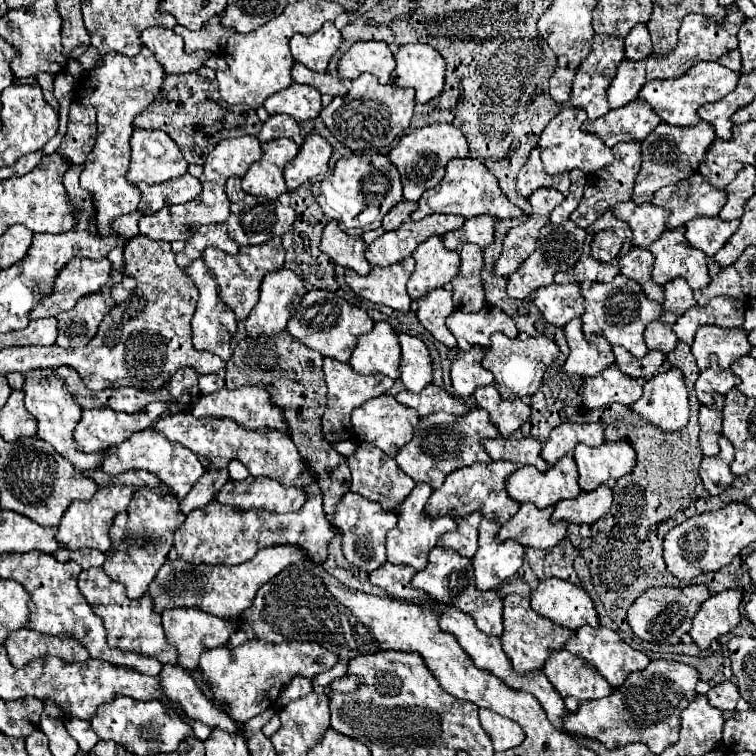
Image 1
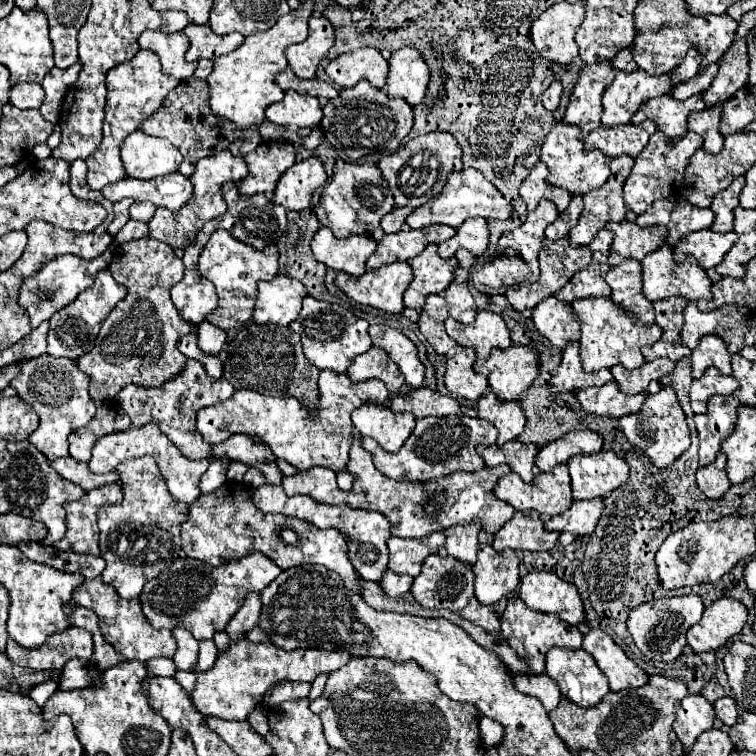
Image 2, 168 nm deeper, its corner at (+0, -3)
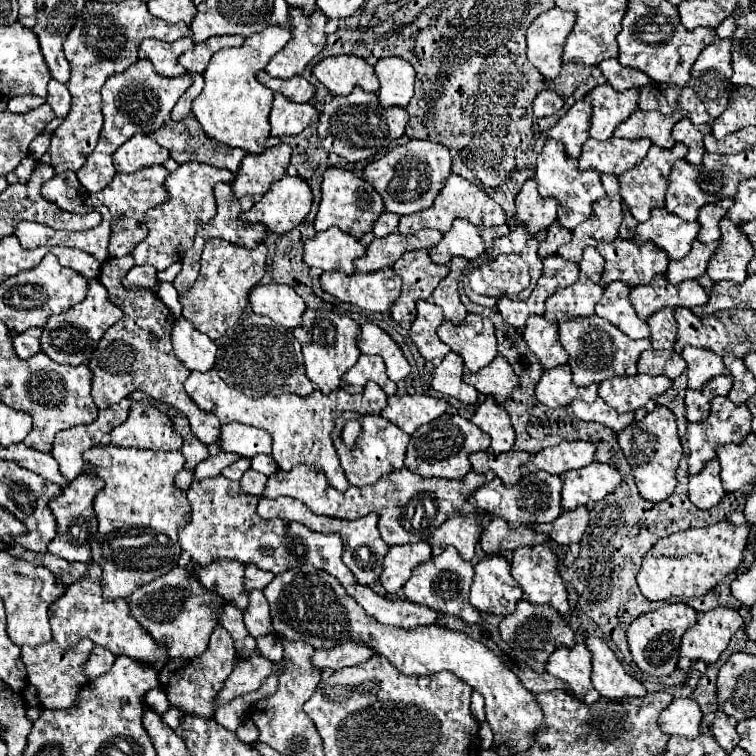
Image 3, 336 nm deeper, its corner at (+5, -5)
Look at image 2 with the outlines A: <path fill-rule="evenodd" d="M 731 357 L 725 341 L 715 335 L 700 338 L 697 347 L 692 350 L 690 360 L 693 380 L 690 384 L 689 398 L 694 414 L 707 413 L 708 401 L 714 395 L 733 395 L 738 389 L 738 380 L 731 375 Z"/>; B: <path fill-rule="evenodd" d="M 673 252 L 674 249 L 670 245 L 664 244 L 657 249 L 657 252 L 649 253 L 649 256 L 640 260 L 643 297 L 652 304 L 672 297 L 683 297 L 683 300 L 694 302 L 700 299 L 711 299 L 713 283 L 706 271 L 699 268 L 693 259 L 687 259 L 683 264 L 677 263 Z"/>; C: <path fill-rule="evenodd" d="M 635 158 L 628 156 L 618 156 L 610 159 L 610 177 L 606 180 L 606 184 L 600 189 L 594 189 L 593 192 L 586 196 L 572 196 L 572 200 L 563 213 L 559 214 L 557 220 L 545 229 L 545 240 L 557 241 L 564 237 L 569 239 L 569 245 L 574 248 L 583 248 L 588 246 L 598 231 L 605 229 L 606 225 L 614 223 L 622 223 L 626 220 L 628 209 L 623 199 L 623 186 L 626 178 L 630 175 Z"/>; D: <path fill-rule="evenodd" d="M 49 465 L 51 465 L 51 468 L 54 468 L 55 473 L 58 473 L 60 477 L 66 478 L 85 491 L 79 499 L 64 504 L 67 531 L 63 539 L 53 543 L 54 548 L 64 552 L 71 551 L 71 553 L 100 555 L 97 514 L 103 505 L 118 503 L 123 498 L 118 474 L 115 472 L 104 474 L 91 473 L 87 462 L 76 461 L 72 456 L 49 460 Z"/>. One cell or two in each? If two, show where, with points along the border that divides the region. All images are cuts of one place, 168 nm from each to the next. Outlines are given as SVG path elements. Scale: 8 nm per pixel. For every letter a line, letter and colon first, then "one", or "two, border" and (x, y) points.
A: two, border (730, 375), (723, 374), (717, 368), (710, 366), (698, 378), (693, 378)
B: one
C: two, border (583, 196), (582, 210), (577, 218), (577, 222), (568, 232), (567, 236)
D: two, border (118, 484), (115, 482), (102, 484), (85, 491)

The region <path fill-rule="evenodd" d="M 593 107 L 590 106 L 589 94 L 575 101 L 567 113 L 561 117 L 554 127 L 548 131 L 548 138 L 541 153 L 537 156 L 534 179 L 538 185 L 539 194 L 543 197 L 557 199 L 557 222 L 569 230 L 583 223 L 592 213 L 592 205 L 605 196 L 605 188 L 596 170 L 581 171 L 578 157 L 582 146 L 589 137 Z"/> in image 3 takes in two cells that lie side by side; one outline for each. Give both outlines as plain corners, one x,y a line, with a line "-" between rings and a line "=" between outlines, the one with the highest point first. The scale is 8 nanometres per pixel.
589,94
585,95
579,101
575,101
567,113
548,131
548,138
562,141
565,145
566,155
572,159
578,159
582,146
589,137
592,109
=
547,138
545,146
537,156
534,179
538,185
539,194
543,197
557,199
557,222
569,230
573,230
583,223
592,213
592,205
605,196
605,188
596,170
581,171
578,159
566,155
562,141

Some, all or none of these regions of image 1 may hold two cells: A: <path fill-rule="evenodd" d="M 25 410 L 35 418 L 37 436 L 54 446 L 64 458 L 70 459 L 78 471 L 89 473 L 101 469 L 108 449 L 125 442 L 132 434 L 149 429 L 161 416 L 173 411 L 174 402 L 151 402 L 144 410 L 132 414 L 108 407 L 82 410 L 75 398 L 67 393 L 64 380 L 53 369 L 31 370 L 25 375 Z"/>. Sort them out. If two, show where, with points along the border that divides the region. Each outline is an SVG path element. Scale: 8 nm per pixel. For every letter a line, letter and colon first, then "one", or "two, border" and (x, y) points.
A: two, border (83, 410), (73, 429), (75, 444), (81, 450), (87, 452), (107, 450)

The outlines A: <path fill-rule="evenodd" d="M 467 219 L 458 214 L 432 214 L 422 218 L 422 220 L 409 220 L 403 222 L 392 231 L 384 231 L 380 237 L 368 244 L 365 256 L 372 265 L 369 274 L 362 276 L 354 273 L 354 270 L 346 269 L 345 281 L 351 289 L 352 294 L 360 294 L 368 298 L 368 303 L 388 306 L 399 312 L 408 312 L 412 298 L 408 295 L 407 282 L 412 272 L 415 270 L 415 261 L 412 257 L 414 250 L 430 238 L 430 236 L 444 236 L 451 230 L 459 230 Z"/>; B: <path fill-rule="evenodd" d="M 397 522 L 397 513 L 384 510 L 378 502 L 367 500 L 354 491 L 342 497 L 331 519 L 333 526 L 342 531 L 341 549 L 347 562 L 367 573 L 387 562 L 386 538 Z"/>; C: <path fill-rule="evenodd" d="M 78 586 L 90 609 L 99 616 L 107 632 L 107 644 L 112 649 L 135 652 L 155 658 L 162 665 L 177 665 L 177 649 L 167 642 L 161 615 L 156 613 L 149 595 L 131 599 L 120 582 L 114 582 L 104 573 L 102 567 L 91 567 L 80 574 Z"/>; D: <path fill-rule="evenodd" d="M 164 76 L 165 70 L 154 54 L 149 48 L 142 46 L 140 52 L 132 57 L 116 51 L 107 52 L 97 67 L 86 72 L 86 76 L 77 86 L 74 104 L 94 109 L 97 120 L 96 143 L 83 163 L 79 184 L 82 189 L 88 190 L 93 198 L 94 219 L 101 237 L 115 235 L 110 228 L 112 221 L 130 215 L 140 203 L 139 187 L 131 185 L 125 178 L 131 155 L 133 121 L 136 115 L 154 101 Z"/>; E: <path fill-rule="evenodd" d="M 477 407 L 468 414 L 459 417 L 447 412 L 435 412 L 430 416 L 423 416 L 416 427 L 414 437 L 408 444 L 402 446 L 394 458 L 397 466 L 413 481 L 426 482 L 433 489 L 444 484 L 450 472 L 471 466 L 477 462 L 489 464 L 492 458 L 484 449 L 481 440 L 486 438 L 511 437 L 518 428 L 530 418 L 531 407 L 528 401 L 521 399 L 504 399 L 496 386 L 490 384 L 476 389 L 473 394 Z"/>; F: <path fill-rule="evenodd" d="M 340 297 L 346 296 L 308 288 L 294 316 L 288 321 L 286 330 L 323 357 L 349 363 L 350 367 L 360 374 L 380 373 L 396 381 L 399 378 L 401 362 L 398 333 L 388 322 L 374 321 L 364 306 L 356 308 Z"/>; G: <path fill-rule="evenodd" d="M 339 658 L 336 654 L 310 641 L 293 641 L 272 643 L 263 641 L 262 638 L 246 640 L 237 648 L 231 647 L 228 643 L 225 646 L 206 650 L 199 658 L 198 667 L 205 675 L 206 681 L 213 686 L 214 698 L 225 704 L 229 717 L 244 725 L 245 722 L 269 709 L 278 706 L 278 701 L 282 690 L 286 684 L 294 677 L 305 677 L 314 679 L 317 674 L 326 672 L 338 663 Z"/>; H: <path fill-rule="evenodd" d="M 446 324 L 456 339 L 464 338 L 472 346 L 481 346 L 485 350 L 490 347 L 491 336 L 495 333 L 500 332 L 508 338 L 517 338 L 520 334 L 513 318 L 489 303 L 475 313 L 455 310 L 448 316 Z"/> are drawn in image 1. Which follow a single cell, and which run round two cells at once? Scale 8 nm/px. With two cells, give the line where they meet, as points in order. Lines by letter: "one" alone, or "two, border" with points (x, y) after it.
A: two, border (411, 255), (406, 255), (400, 261), (390, 265), (380, 266), (374, 264), (372, 266)
B: one
C: one
D: one
E: two, border (477, 407), (479, 406), (487, 411), (489, 418), (499, 433)
F: two, border (375, 321), (369, 331), (361, 334), (356, 339), (349, 362)
G: one
H: one

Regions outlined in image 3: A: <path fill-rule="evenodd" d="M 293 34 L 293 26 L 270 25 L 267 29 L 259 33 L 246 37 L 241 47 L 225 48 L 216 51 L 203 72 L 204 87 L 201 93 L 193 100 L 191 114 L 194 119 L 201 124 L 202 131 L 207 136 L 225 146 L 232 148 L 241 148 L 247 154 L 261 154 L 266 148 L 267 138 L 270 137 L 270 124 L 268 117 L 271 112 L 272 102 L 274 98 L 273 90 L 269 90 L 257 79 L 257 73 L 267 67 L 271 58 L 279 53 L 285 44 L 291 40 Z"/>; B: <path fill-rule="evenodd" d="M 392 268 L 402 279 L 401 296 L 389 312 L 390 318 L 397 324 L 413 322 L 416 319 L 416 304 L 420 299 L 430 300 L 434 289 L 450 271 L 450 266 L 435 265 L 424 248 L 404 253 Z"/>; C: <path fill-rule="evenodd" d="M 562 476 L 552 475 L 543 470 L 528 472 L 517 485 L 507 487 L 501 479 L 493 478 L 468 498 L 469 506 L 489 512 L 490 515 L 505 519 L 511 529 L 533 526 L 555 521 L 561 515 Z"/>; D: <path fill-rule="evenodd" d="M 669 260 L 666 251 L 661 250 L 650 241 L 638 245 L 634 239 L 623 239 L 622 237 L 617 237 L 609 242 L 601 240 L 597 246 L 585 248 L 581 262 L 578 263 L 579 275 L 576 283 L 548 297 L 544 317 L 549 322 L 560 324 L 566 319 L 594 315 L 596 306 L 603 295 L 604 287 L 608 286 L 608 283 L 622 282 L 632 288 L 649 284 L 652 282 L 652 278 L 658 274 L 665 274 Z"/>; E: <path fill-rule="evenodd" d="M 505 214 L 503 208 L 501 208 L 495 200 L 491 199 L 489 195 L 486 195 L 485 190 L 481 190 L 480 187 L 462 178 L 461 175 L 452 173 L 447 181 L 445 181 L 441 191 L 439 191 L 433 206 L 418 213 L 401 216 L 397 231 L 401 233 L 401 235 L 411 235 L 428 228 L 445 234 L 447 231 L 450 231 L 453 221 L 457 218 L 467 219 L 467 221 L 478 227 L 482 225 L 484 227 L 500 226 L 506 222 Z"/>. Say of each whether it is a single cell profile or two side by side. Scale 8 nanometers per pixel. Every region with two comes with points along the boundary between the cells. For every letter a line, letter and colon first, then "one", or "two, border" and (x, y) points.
A: one
B: one
C: one
D: two, border (596, 246), (596, 250), (603, 260), (603, 269), (599, 277), (599, 284), (603, 288)
E: one

